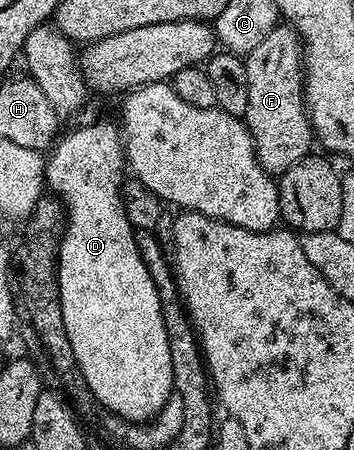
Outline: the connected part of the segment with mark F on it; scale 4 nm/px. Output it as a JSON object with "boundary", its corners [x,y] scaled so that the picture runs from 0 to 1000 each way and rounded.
{"boundary":[[[788,53],[689,131],[701,220],[686,269],[715,307],[737,371],[760,387],[791,391],[822,364],[876,349],[873,331],[890,324],[884,278],[862,240],[859,104],[825,58]]]}

